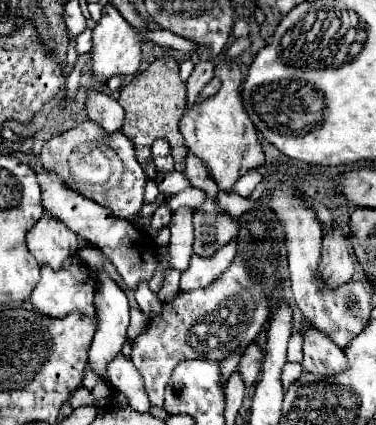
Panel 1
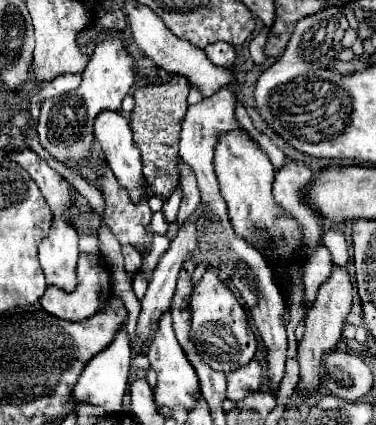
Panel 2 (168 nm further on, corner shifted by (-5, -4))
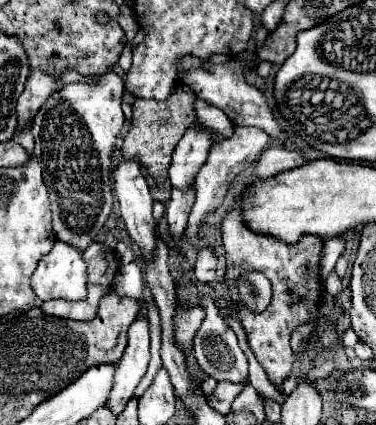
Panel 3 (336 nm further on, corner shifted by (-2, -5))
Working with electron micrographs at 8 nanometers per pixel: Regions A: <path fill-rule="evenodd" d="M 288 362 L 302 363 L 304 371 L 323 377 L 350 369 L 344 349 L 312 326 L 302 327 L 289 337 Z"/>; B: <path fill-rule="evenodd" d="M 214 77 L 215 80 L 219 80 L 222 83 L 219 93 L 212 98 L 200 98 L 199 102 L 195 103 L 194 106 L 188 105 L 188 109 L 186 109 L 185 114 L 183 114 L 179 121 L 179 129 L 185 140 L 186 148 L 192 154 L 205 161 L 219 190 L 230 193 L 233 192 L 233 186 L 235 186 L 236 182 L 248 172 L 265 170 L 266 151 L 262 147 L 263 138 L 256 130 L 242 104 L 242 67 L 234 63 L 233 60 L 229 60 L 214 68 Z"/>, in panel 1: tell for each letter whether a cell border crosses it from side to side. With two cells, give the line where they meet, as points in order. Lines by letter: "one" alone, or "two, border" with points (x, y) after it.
A: two, border (300, 331), (303, 336), (302, 362)
B: one

